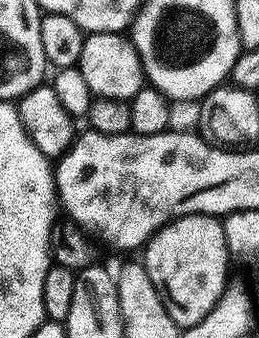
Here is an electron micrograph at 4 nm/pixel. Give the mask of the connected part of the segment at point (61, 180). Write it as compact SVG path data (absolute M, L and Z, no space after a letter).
M86 128L75 137L74 145L57 159L56 162L56 193L60 199L61 209L66 209L70 213L69 221L73 225L81 226L83 230L90 232L95 230L98 233L99 243L107 242L110 246L115 246L118 250L134 250L145 247L150 237L162 226L176 218L183 218L189 214L212 214L218 216L218 153L221 147L215 146L206 141L205 138L194 134L174 134L167 132L164 134L121 134L120 136L104 136L95 130Z

